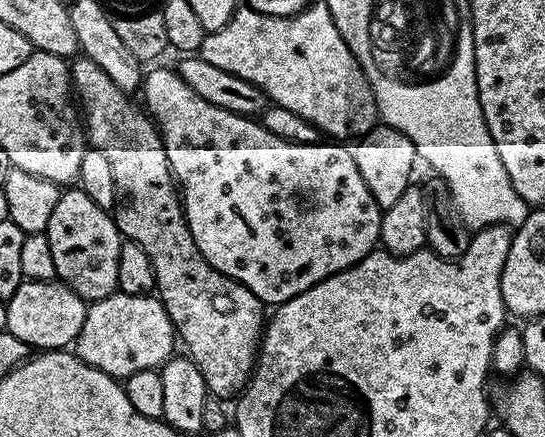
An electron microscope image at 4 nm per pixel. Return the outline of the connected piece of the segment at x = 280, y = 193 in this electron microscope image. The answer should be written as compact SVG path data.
M171 67L170 69L156 68L149 76L147 73L142 80L143 92L145 100L143 100L143 103L146 105L156 127L160 129L161 138L164 139L166 158L172 166L174 179L182 193L184 217L188 219L190 234L194 234L194 242L198 246L202 258L206 258L206 262L210 262L210 266L214 266L214 270L234 278L239 284L249 288L265 305L279 306L285 304L290 298L310 290L310 286L314 286L318 282L354 266L362 258L366 258L372 252L377 251L380 244L382 209L378 206L378 202L374 202L374 194L370 194L366 182L362 180L362 174L358 174L358 162L354 162L351 147L340 142L321 142L319 144L286 142L282 138L278 138L278 134L270 134L270 130L266 130L263 123L257 122L247 115L220 109L204 98L200 98L183 81L179 73Z

